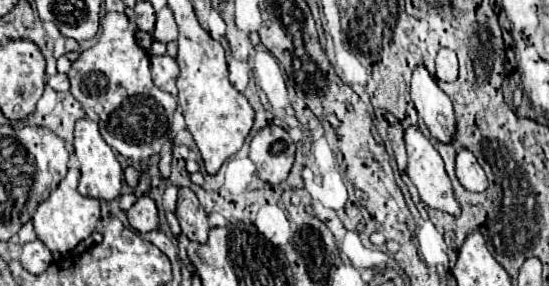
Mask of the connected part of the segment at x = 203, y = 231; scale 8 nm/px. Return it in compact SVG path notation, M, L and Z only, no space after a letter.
M178 189L178 209L176 217L180 221L182 233L196 243L206 243L208 239L208 217L206 211L202 211L202 205L198 203L198 197L190 189Z

